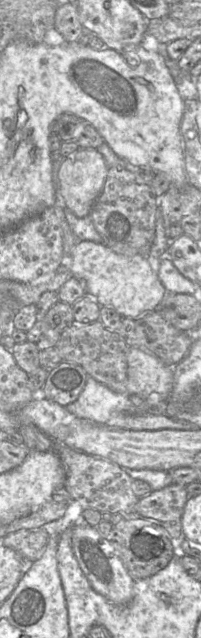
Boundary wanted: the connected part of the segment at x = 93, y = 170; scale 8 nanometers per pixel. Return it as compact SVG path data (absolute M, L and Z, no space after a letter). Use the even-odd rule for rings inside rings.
M78 149L65 157L58 172L60 192L67 208L77 217L90 215L102 192L108 165L97 149Z

